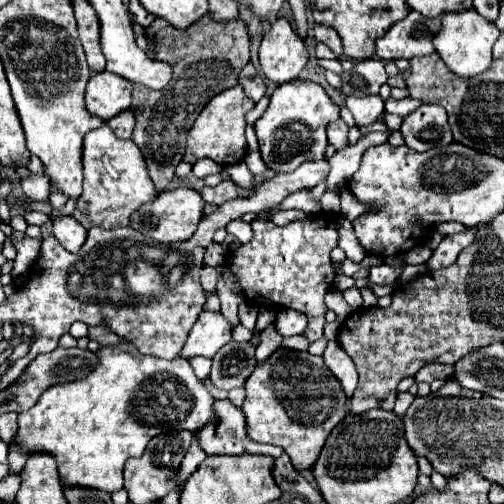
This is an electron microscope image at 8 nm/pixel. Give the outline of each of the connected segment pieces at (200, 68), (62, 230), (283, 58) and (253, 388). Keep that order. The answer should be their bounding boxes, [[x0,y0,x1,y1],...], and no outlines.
[[131,14,249,194],[53,216,87,252],[259,18,307,84],[243,348,347,472]]

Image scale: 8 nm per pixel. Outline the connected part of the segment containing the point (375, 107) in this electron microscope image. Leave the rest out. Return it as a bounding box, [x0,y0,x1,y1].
[345,96,385,126]

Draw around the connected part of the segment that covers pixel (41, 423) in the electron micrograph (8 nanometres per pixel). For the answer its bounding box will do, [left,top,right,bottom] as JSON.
[15,346,215,494]

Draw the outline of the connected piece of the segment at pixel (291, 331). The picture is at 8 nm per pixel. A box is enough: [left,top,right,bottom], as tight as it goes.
[273,308,305,338]

